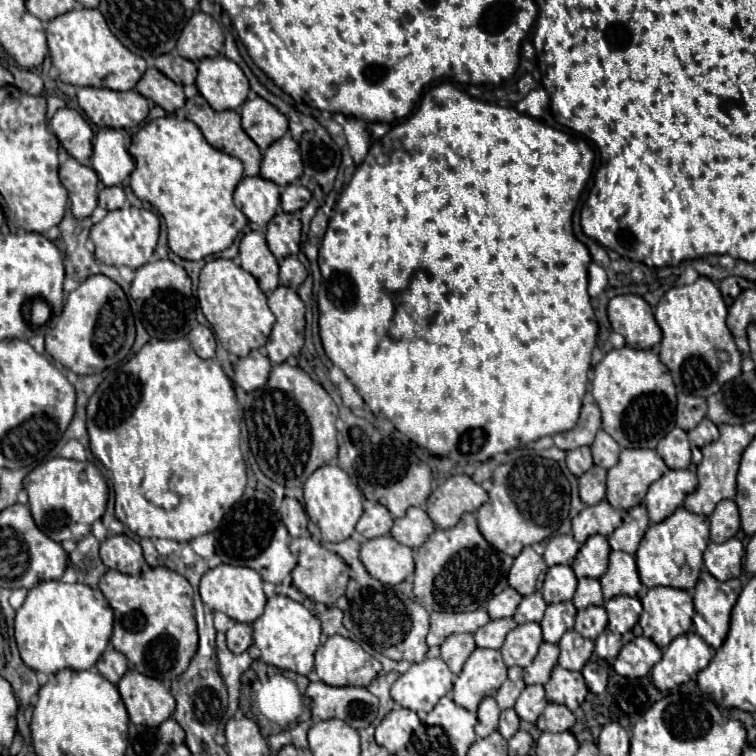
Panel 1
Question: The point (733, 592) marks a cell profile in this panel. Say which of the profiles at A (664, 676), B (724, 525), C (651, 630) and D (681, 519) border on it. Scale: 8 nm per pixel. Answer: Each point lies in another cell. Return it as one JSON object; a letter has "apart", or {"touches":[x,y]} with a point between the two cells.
{"A":{"touches":[703,639]},"B":"apart","C":{"touches":[694,610]},"D":{"touches":[697,580]}}

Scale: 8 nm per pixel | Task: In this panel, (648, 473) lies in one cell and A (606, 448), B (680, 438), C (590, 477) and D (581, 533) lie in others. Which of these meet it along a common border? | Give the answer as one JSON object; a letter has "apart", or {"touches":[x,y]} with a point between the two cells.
{"A":{"touches":[618,460]},"B":{"touches":[662,458]},"C":{"touches":[606,484]},"D":{"touches":[612,505]}}

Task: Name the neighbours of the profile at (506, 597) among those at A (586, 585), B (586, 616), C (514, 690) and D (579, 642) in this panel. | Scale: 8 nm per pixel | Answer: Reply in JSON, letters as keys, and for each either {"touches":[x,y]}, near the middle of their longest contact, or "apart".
{"A":"apart","B":"apart","C":"apart","D":"apart"}

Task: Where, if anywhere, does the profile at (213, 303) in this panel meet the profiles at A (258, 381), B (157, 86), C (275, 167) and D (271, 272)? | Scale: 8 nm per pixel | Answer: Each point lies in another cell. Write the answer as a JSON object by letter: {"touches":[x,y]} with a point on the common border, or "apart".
{"A":{"touches":[249,353]},"B":"apart","C":"apart","D":{"touches":[253,277]}}

